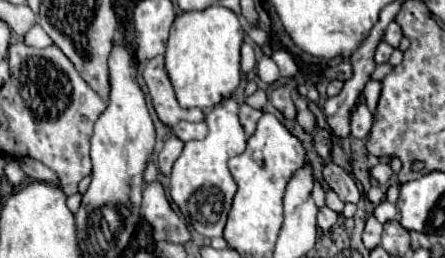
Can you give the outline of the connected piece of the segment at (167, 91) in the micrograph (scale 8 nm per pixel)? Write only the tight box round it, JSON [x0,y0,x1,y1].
[143,57,205,127]

